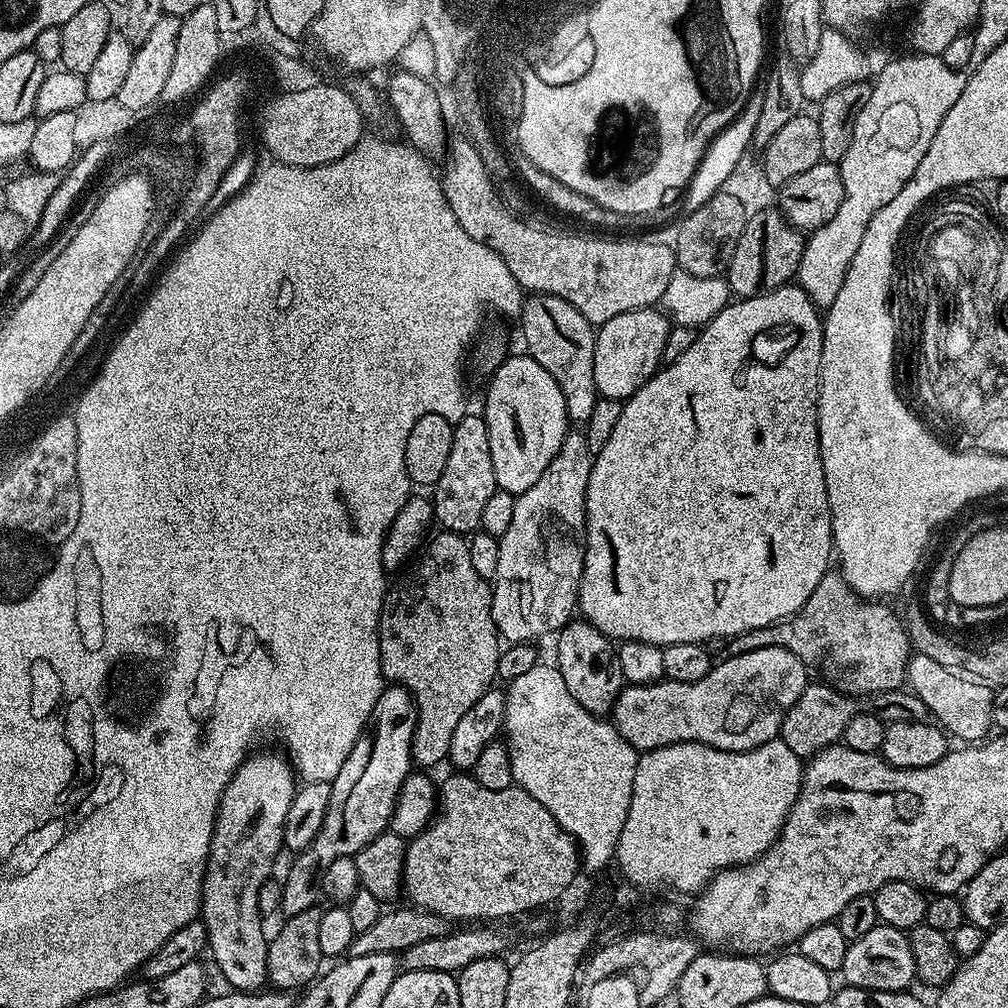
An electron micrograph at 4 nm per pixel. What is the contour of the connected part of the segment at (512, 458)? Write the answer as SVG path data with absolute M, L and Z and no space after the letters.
M511 356L495 365L493 372L496 373L488 384L488 397L484 400L482 415L490 434L490 462L494 462L497 489L518 497L530 490L538 478L542 478L542 470L550 466L554 454L558 454L558 446L562 446L565 434L570 431L570 421L558 382L554 382L554 378L550 378L550 374L546 374L546 370L542 370L532 356Z

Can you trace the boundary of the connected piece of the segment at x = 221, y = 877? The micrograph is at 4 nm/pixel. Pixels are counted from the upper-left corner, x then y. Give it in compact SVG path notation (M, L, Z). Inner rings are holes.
M253 751L244 757L230 778L220 799L220 809L216 811L208 861L204 863L199 915L208 931L210 956L212 952L225 982L237 992L259 992L268 984L269 937L264 936L265 921L258 910L258 890L262 890L262 886L273 875L276 855L284 848L286 814L290 812L290 802L294 802L298 787L298 777L287 755L277 752Z

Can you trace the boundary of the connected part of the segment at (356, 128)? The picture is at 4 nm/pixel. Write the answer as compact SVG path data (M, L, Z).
M321 82L316 86L312 86L310 90L305 91L295 91L294 93L281 92L274 95L273 100L268 100L260 108L260 140L264 143L264 148L269 152L271 159L273 161L279 162L281 164L289 164L295 168L317 168L323 164L329 164L334 162L338 158L342 158L350 150L354 150L354 146L358 141L362 139L366 132L366 125L364 123L364 116L358 110L358 106L354 102L354 98L350 98L350 94L344 87L339 83L337 84L327 84L327 82Z

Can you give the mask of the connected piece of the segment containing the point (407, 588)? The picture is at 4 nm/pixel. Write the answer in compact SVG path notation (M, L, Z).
M437 531L411 564L412 569L393 588L391 585L387 589L380 611L380 671L385 681L403 686L412 693L416 702L412 762L417 769L432 770L428 768L447 761L450 737L462 714L466 714L466 710L493 687L502 641L492 617L492 584L474 570L468 540L461 533Z

